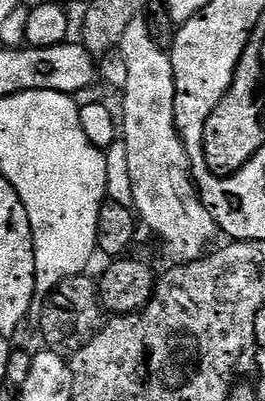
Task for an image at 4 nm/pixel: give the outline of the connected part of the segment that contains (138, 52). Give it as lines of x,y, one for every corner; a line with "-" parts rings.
144,17
131,20
127,32
123,32
123,40
119,47
123,59
127,62
128,79
123,91
125,99
119,106
119,134
126,144
128,171
131,174
133,191
132,209
136,217
158,238
169,245
169,254
174,263
195,262
210,249
209,241
218,237
219,231
213,223
213,217
201,203
197,192
197,184
193,181
193,172
189,169
189,157
185,151
183,140
175,124
175,76
173,60
168,53
161,51
159,43
153,39

